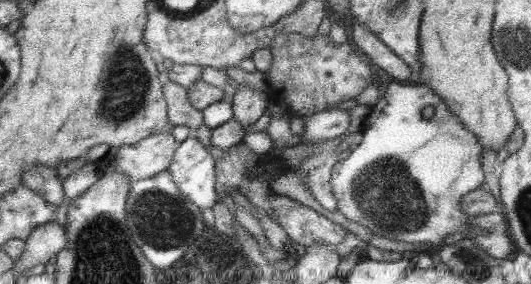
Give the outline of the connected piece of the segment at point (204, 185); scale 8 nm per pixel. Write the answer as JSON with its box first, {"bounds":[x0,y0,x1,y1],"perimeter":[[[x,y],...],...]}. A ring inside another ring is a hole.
{"bounds":[166,136,215,210],"perimeter":[[[194,136],[186,137],[174,150],[166,170],[183,198],[199,210],[215,204],[214,161]]]}

